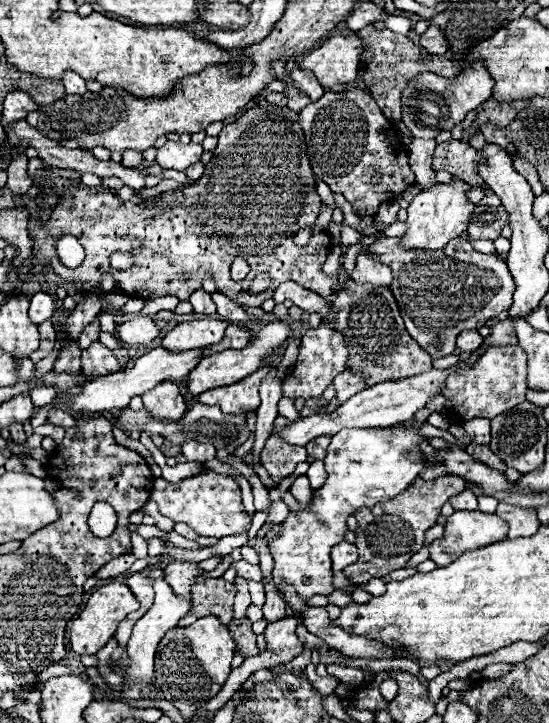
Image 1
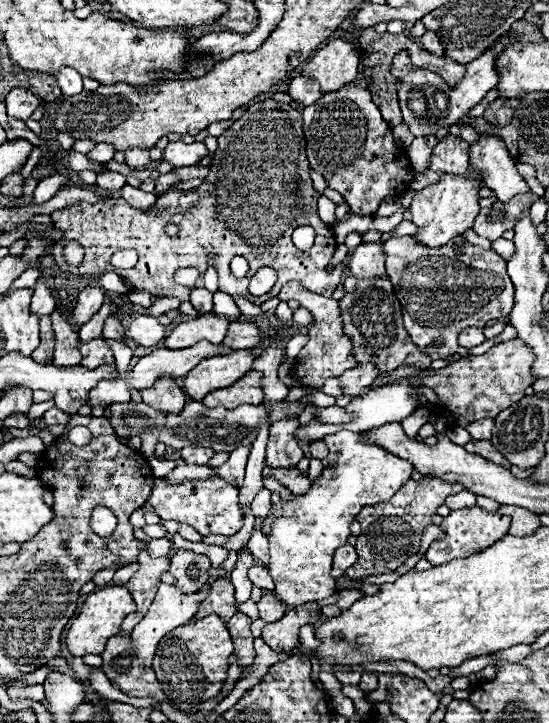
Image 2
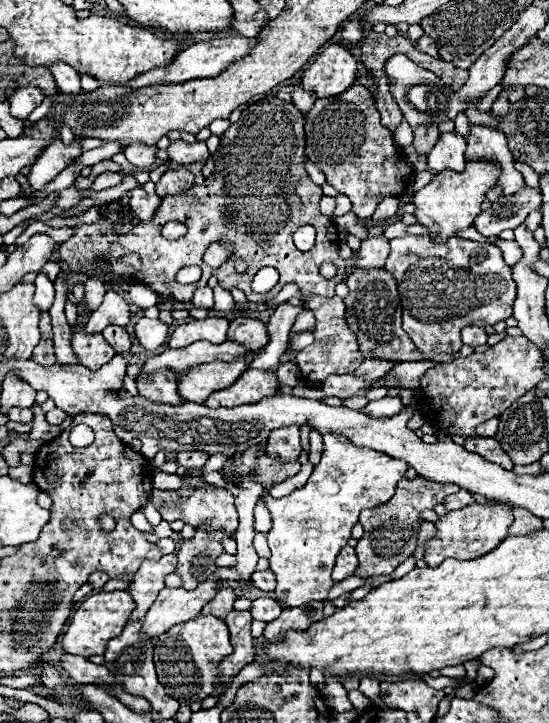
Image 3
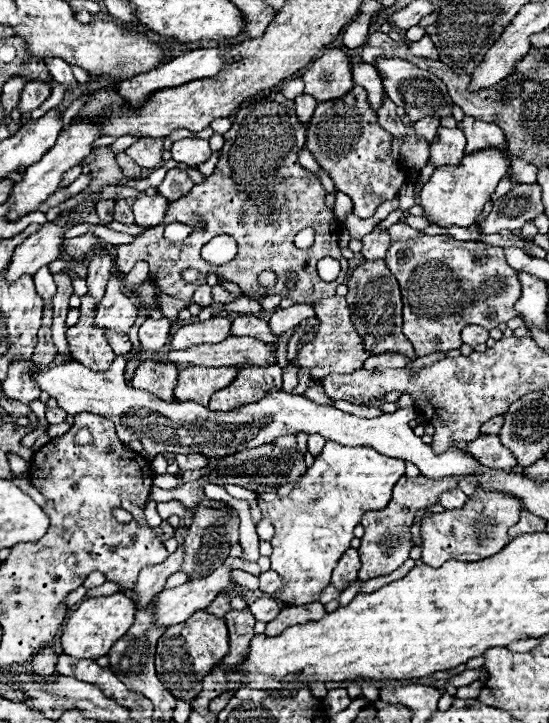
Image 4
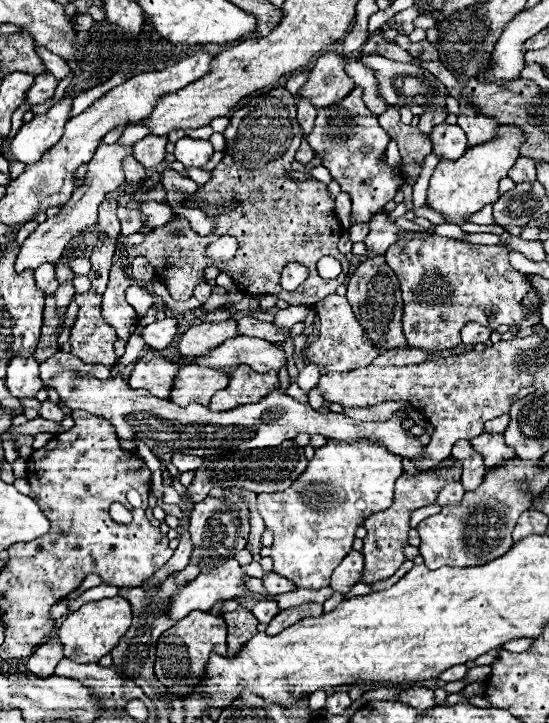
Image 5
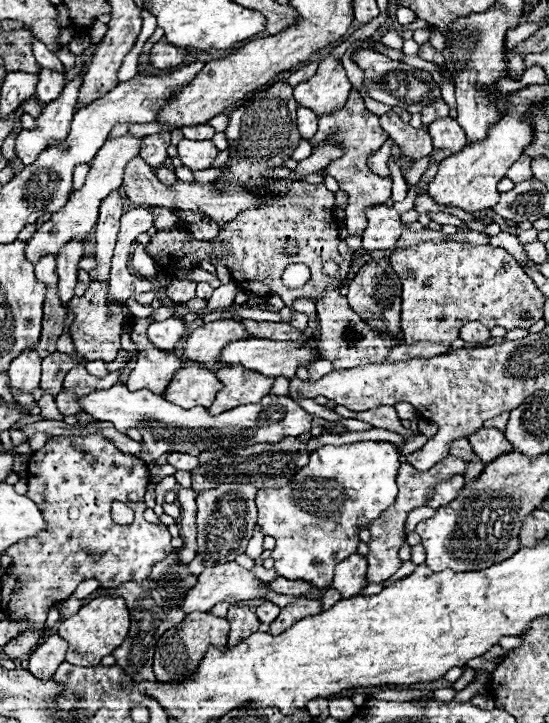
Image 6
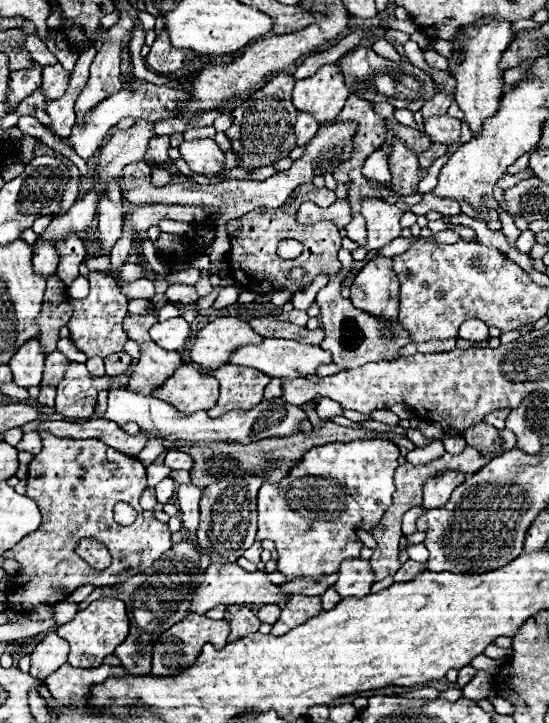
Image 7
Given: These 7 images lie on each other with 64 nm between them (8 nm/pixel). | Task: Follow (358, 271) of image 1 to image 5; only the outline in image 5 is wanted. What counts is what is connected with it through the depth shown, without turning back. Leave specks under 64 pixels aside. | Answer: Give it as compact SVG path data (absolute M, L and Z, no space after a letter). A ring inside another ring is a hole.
M388 210L374 212L368 226L370 226L370 232L368 232L364 244L372 252L384 254L398 240L398 234L396 234L398 226L396 226L394 220L390 220L390 212Z

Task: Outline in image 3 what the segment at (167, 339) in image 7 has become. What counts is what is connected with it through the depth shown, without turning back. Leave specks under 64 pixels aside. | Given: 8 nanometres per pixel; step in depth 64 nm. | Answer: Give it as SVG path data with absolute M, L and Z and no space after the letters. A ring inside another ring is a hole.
M140 318L136 324L136 336L142 344L142 348L154 352L156 348L160 348L162 344L166 344L168 338L168 324L164 324L162 320L154 320L154 318Z

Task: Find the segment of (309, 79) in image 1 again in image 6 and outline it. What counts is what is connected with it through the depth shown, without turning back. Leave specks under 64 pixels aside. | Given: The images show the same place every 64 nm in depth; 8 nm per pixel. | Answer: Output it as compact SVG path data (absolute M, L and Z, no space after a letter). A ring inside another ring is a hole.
M298 108L296 126L298 126L298 132L300 132L302 140L312 140L312 136L318 130L318 116L308 108Z

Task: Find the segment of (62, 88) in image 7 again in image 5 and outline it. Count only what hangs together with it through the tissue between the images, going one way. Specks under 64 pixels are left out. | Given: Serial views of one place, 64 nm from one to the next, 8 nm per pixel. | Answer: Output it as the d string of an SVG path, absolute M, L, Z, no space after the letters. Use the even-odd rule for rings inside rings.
M44 72L44 74L38 74L32 88L28 90L28 98L26 102L30 106L36 106L36 104L42 104L46 100L50 100L54 96L54 90L58 86L58 80L50 74L50 72Z

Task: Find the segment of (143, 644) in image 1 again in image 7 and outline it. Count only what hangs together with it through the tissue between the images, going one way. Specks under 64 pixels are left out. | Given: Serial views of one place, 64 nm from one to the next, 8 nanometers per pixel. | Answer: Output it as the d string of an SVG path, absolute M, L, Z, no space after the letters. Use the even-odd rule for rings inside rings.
M210 564L206 568L206 572L202 574L202 584L192 600L192 612L196 614L204 614L210 608L218 606L218 604L280 604L282 600L286 600L288 594L282 594L280 588L276 584L272 584L268 580L266 572L244 572L240 566L236 564Z

